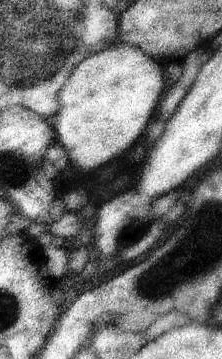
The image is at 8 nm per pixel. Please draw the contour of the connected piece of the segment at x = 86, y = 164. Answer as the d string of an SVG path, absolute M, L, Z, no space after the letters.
M116 40L106 50L92 52L72 70L70 78L64 82L64 86L58 92L60 110L54 114L52 124L60 146L66 150L74 166L80 166L82 170L90 172L132 148L132 144L140 138L140 134L146 132L146 126L156 118L156 110L160 106L160 92L162 92L162 66L164 64L158 64L140 48Z

